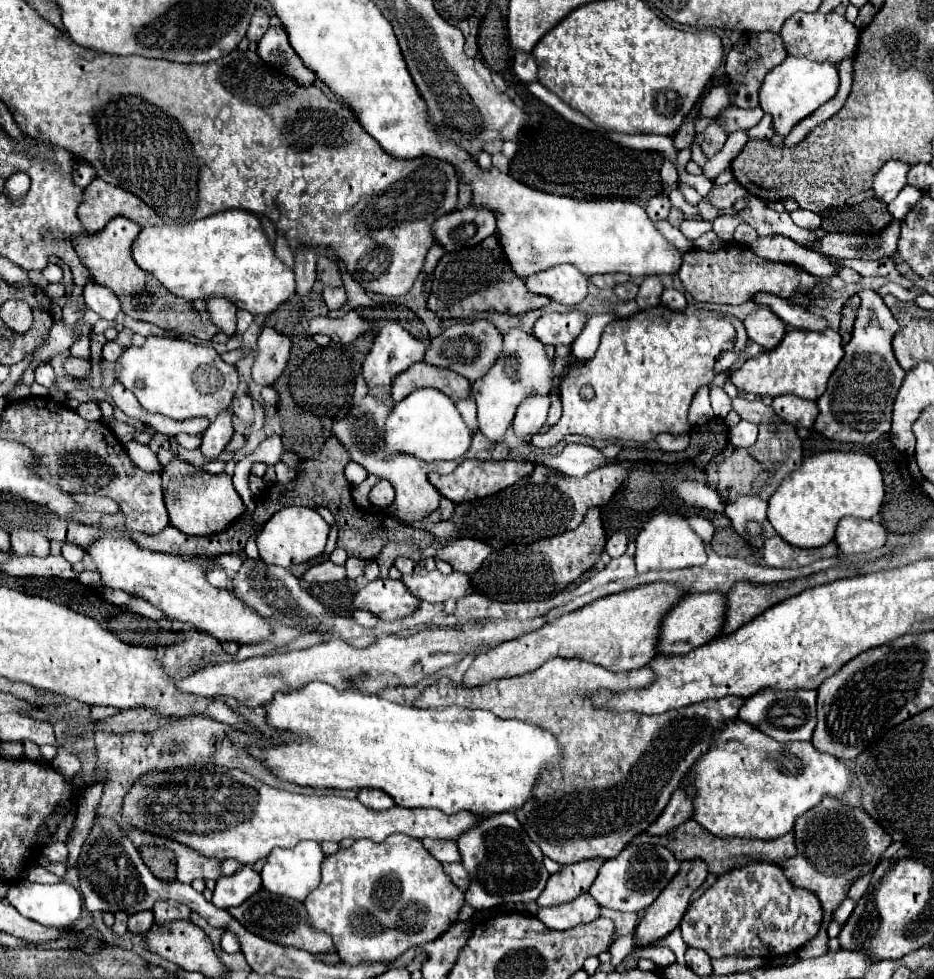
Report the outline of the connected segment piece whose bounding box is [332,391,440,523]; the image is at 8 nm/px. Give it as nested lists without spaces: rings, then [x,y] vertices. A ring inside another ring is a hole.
[[[368,391],[360,399],[360,403],[350,409],[350,413],[344,419],[332,425],[332,435],[344,445],[352,461],[360,463],[368,473],[384,477],[394,485],[396,499],[394,505],[390,507],[390,513],[394,519],[410,523],[414,519],[424,519],[434,509],[438,509],[440,493],[428,483],[428,473],[434,471],[432,463],[424,463],[422,459],[416,459],[414,455],[406,455],[406,453],[394,453],[392,457],[386,457],[384,435],[386,435],[386,419],[392,413],[392,409],[394,409],[394,401],[390,395],[376,397],[374,393]]]

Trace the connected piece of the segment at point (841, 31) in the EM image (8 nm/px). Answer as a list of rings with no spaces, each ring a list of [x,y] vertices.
[[[798,11],[790,19],[786,19],[780,31],[790,55],[814,57],[814,61],[832,61],[832,63],[840,63],[844,57],[854,55],[858,45],[858,33],[860,31],[844,15],[838,15],[836,11],[830,11],[830,13]]]

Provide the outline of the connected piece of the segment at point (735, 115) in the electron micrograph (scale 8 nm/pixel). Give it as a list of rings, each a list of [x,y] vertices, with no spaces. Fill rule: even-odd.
[[[728,107],[724,111],[720,111],[720,119],[724,121],[724,125],[728,125],[728,133],[736,131],[736,129],[750,129],[754,127],[760,119],[762,119],[764,111],[760,107],[754,109],[740,109],[740,107]]]

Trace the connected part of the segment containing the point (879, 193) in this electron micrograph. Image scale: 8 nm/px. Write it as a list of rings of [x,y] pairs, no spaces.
[[[888,161],[874,175],[874,183],[872,183],[874,197],[884,203],[890,203],[900,193],[900,189],[906,185],[908,169],[910,169],[910,165],[906,165],[902,161]]]

